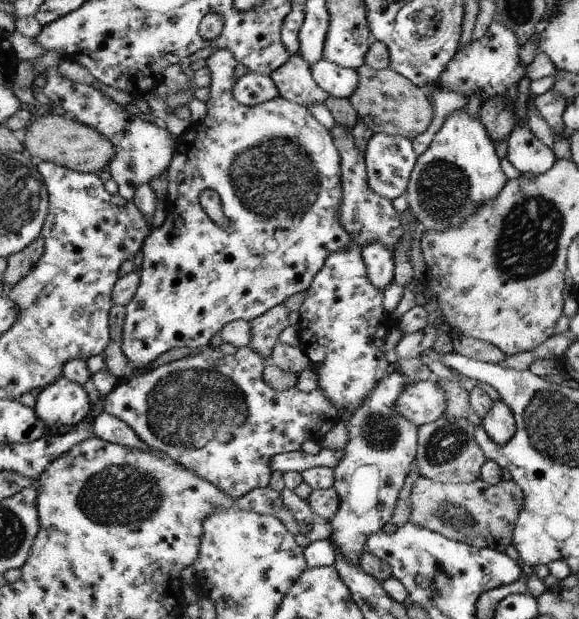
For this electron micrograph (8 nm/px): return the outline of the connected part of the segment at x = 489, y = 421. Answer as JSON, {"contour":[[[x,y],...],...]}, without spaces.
{"contour":[[[495,401],[495,407],[490,409],[490,413],[482,418],[480,430],[484,432],[484,437],[494,440],[499,445],[505,445],[515,433],[516,423],[513,412],[505,405],[503,401]]]}

